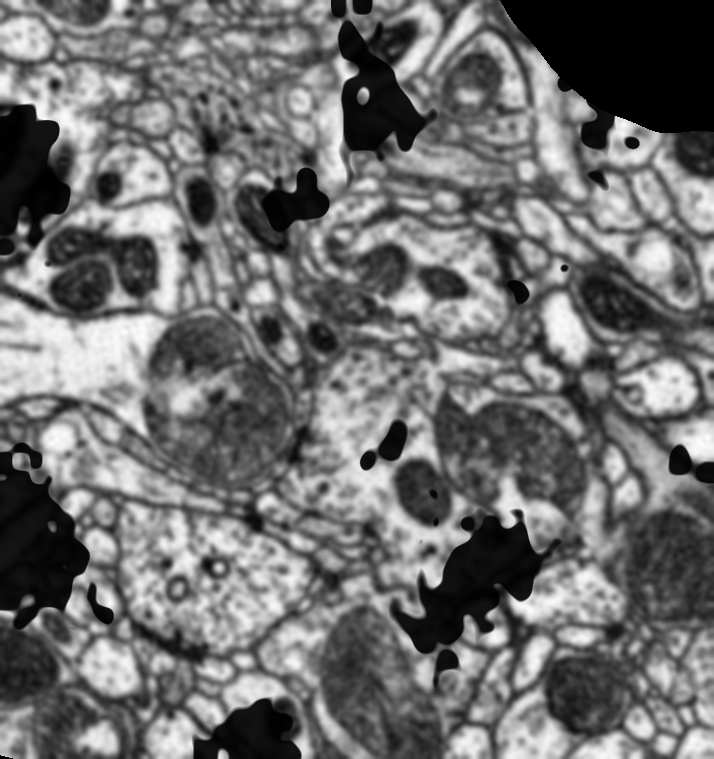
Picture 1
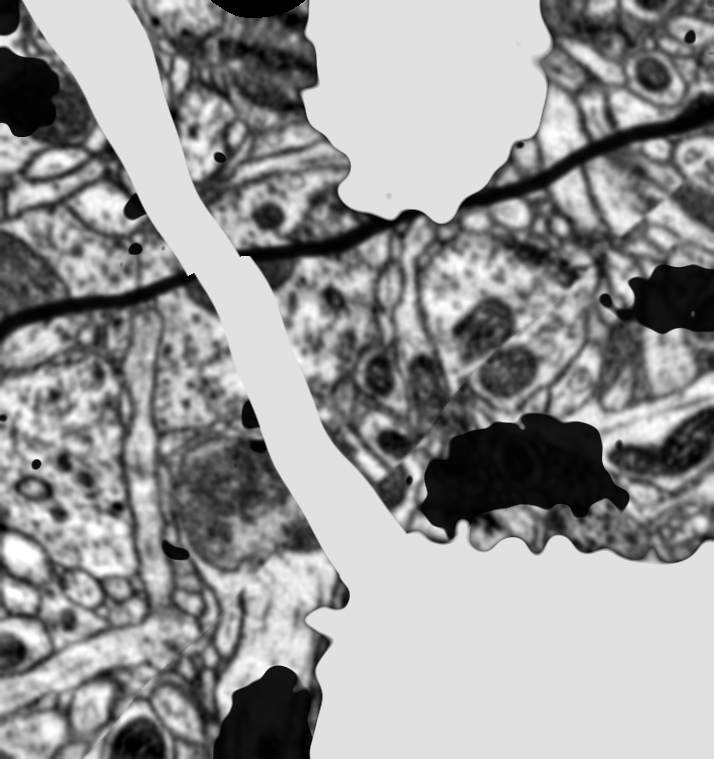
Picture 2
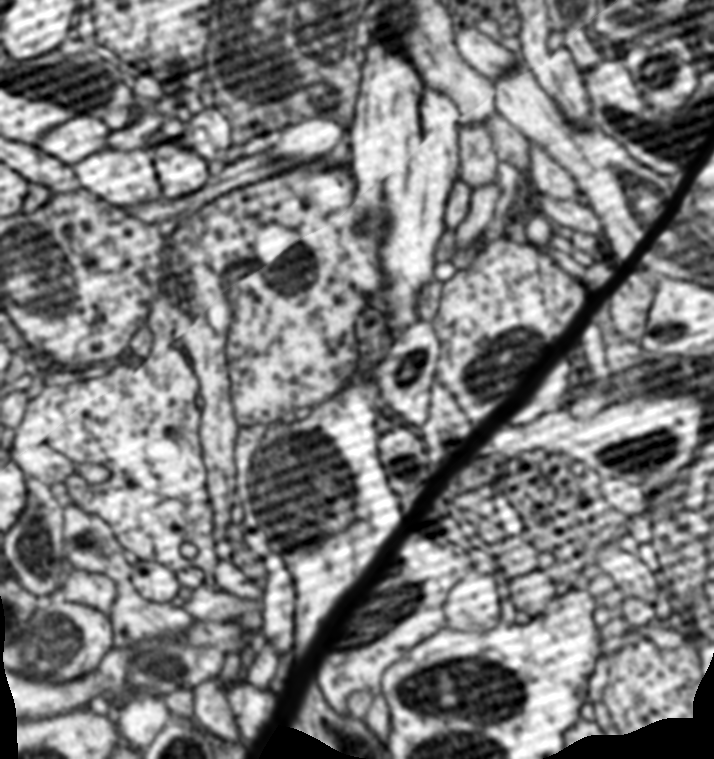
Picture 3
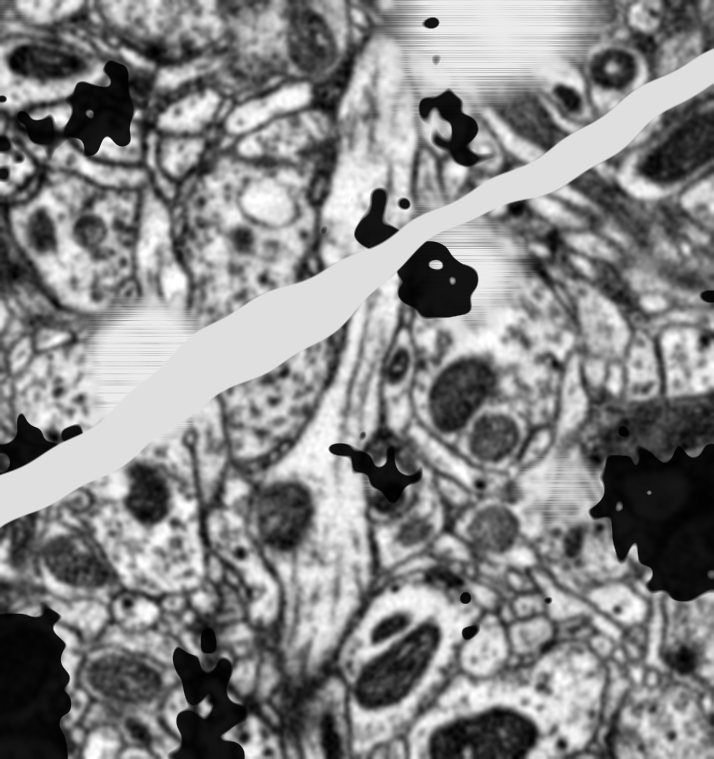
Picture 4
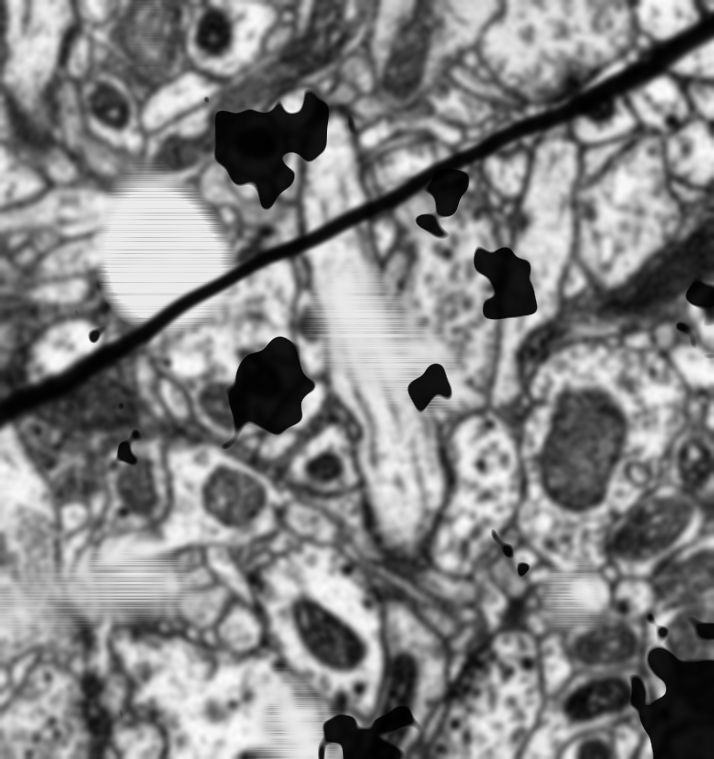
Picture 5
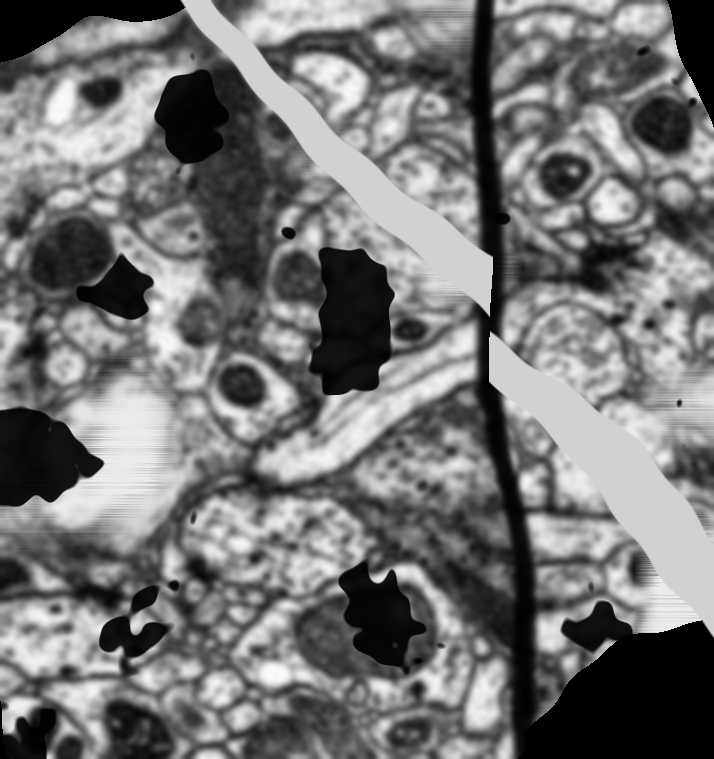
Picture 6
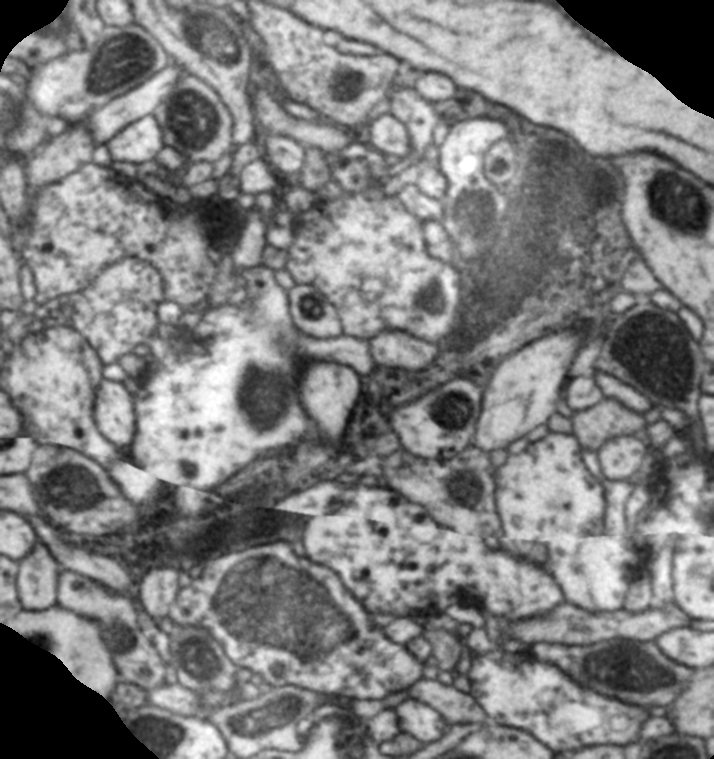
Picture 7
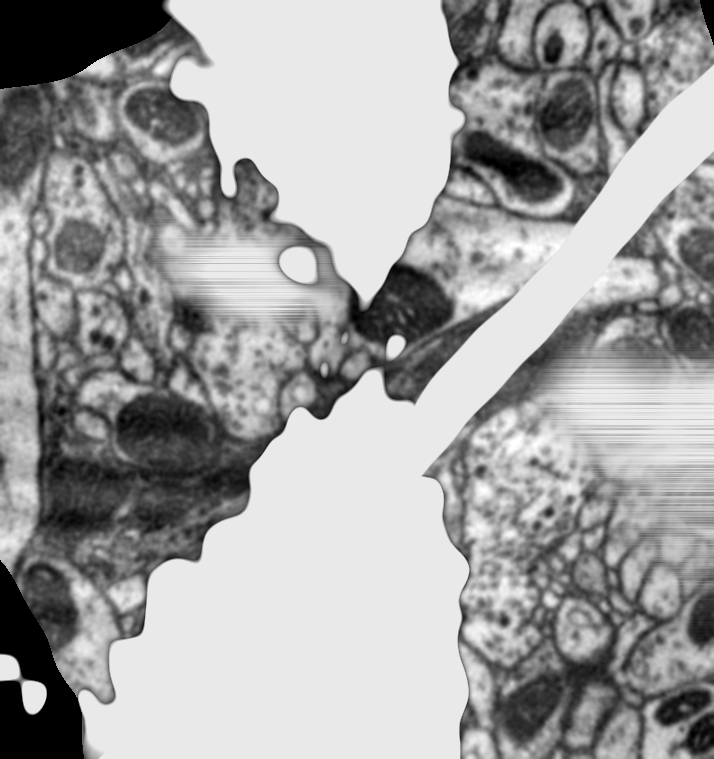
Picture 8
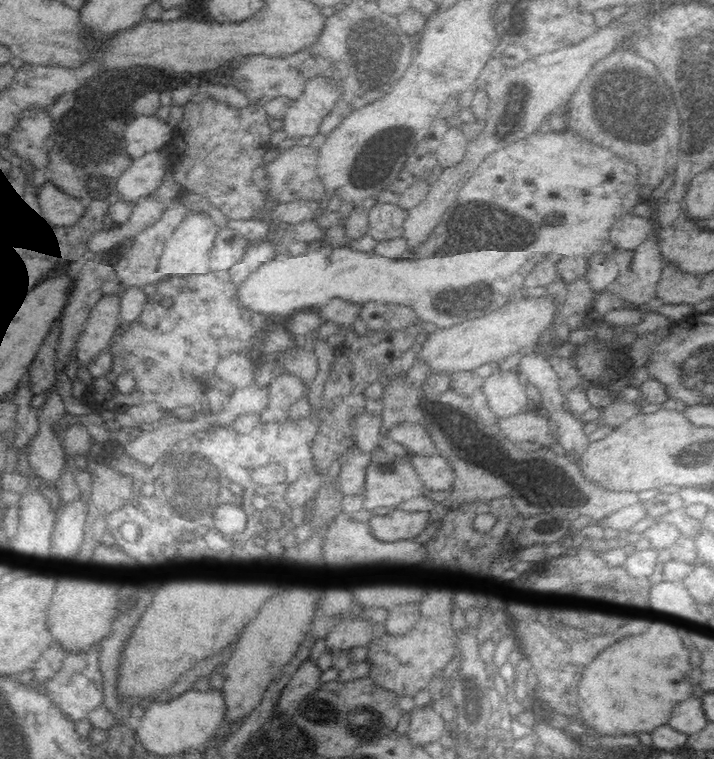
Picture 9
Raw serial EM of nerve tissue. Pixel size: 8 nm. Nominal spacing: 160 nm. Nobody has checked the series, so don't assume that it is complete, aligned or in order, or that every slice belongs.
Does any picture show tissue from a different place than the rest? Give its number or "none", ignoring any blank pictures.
9

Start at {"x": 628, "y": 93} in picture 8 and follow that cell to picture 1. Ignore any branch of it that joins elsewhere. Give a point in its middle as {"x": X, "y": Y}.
{"x": 469, "y": 749}

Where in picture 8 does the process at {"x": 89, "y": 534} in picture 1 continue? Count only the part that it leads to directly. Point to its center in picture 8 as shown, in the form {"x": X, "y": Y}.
{"x": 660, "y": 598}

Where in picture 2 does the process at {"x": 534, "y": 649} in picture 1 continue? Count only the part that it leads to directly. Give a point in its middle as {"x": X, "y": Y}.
{"x": 49, "y": 164}

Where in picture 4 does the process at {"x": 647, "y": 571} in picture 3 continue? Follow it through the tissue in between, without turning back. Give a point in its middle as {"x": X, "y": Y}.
{"x": 617, "y": 600}

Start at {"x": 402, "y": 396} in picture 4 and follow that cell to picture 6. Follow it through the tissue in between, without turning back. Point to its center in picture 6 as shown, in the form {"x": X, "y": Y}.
{"x": 418, "y": 328}

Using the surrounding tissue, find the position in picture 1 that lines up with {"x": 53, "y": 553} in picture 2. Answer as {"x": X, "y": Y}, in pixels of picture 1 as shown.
{"x": 120, "y": 571}

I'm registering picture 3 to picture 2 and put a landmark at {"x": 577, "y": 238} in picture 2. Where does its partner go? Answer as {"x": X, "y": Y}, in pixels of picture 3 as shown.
{"x": 592, "y": 261}

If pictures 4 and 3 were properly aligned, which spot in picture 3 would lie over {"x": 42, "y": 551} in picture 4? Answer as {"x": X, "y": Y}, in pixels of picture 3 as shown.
{"x": 56, "y": 526}

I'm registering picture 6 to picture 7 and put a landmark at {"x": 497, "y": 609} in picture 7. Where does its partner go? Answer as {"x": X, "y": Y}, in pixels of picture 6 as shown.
{"x": 160, "y": 564}

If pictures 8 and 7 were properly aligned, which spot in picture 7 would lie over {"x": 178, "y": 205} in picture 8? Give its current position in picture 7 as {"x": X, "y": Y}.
{"x": 260, "y": 161}

